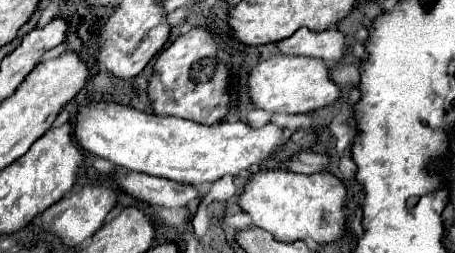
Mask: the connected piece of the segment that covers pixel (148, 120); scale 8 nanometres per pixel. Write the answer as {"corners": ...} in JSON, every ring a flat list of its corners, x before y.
{"corners":[[90,101,80,105,76,111,74,135,82,149,114,165,188,185,214,183,224,175,248,171,274,155,282,143,282,129,274,123,260,129,252,129,242,121,200,125,180,117,158,117,114,101]]}

